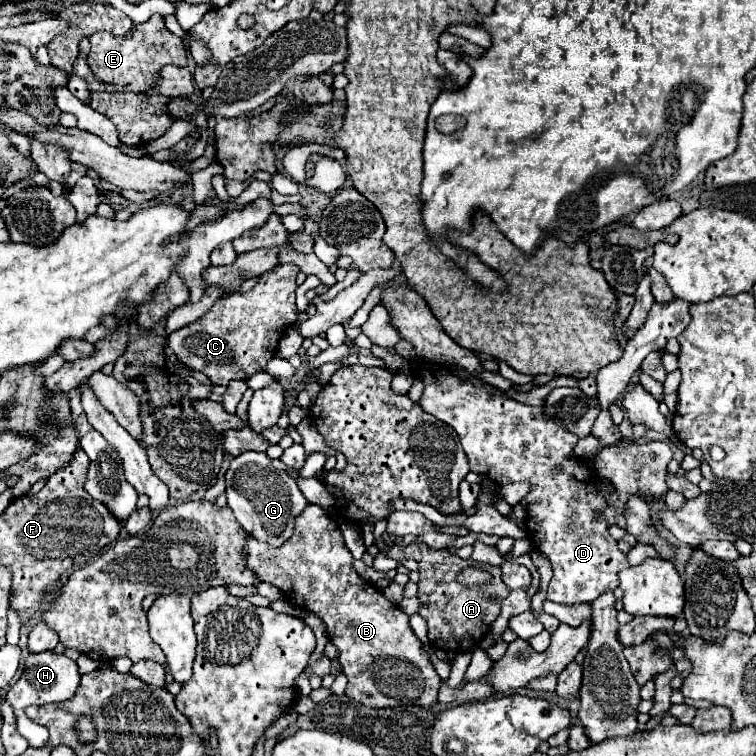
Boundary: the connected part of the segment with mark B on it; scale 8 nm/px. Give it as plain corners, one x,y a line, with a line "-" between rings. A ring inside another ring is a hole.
307,505
305,511
297,517
293,537
287,539
281,547
269,547
251,535
245,537
245,565
255,571
259,581
267,581
281,589
295,605
305,607
307,611
321,617
327,625
331,643
337,647
341,671
349,679
345,695
353,697
357,703
367,707
397,707
397,705
421,705
433,707
437,703
437,691
441,679
433,669
427,653
421,647
421,641
409,627
409,617
393,603
389,603
383,593
369,581
361,579
353,569
353,557
343,543
339,527
329,519
329,515
319,505

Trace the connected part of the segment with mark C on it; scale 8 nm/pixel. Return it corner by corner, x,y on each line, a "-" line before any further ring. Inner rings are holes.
277,265
265,275
261,275
257,287
247,293
231,293
219,299
209,313
205,313
197,323
177,329
169,335
167,343
181,363
205,373
213,383
227,385
231,379
247,381
251,375
265,371
283,329
297,321
295,309
295,279
297,265

